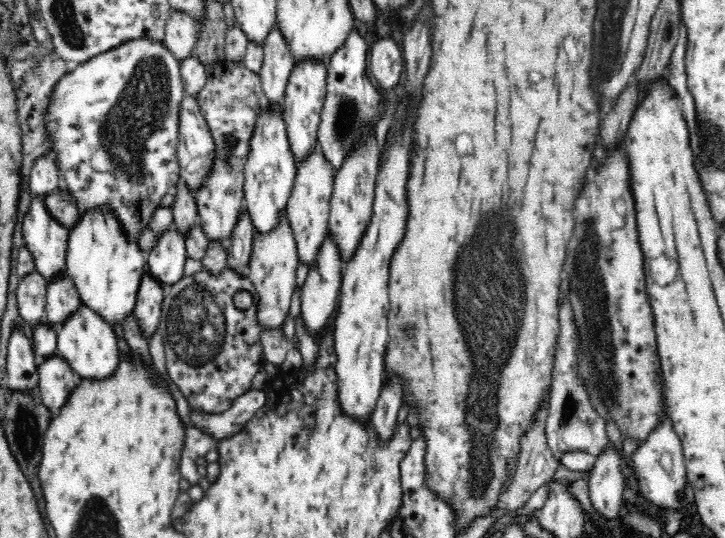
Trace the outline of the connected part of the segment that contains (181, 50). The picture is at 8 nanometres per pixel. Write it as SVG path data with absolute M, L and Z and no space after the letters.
M172 8L169 12L162 43L180 62L188 55L194 54L198 33L199 28L196 26L196 21L188 13Z

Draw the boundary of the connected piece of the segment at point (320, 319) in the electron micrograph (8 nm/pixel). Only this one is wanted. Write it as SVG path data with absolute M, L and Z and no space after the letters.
M328 234L324 237L323 243L320 245L320 250L316 255L315 263L311 264L309 268L306 282L301 287L301 311L300 317L304 321L304 327L308 329L308 333L315 337L318 332L322 332L328 324L336 302L338 302L338 290L341 290L341 283L344 274L344 262L342 262L342 255L340 249L334 241L334 237Z

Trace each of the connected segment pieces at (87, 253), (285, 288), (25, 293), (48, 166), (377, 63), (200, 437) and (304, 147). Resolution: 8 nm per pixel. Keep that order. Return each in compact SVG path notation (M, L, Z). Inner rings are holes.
M112 208L90 210L69 230L67 274L80 293L82 304L106 319L112 328L133 312L146 267L142 249L126 234Z
M282 214L279 223L268 232L256 232L253 238L252 254L249 260L249 280L256 287L256 302L258 303L258 323L264 329L280 327L289 314L290 299L296 284L296 268L298 268L298 249L296 239L290 227L287 215Z
M36 270L20 280L17 288L17 307L19 315L34 328L38 323L46 323L46 293L49 282Z
M47 154L42 158L36 158L29 180L31 195L46 196L48 193L56 192L62 185L61 181L62 177L54 156Z
M383 37L370 48L370 70L380 88L390 90L398 87L404 73L404 57L400 39Z
M196 427L185 429L185 444L179 466L181 478L187 480L191 485L196 484L199 479L196 460L206 456L206 453L214 449L214 446L215 440L211 434Z
M304 59L298 61L290 73L282 102L288 141L297 166L317 149L318 131L321 121L321 110L327 93L327 67L320 59Z

